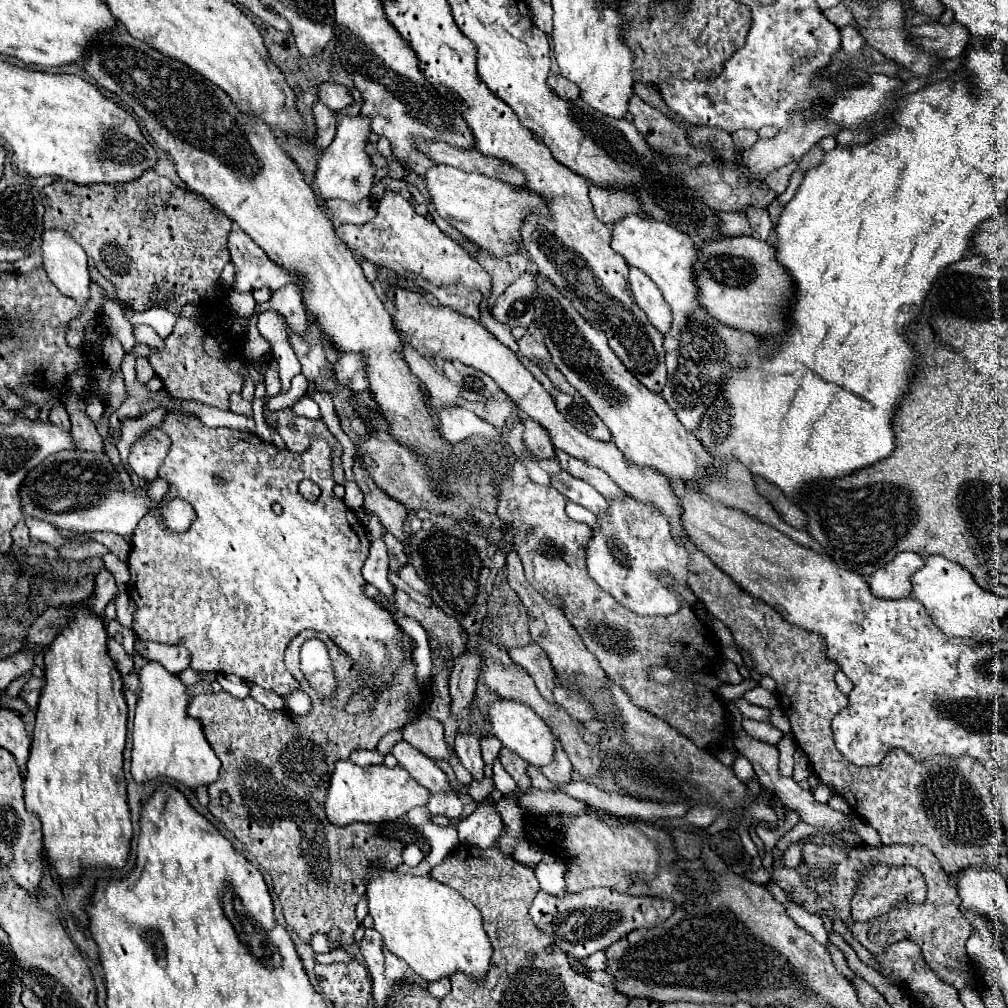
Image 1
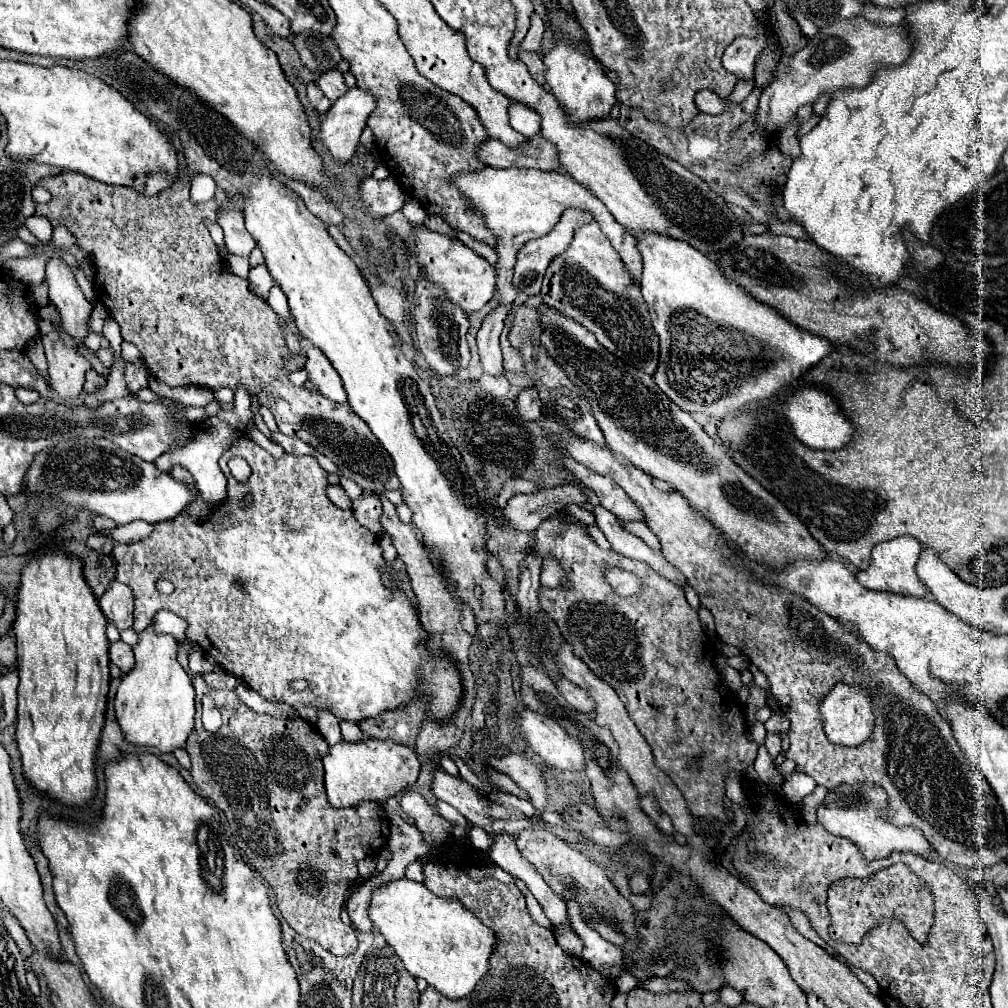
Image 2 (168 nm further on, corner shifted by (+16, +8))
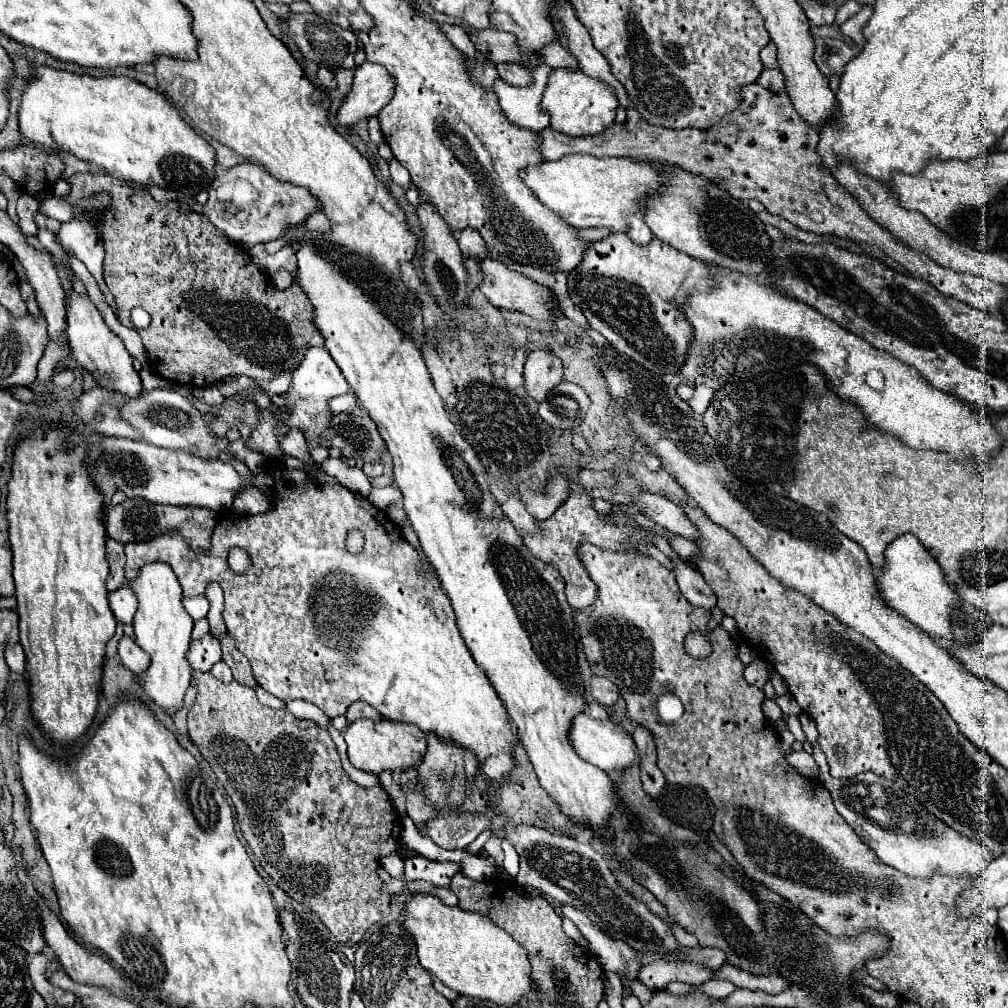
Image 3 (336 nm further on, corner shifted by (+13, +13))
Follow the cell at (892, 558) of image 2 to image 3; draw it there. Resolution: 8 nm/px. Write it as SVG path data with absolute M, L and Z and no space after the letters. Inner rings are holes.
M905 533L891 541L885 551L885 559L887 565L877 575L879 593L895 611L903 613L903 617L919 625L931 637L955 643L973 645L987 633L987 625L993 623L989 615L957 595L957 591L947 583L939 563L927 553L927 549L919 543L915 535Z

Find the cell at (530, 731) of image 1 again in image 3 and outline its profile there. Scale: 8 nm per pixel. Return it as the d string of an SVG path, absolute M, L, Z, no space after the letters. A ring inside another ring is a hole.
M581 713L579 717L575 717L573 721L573 727L571 727L571 741L573 741L573 747L575 751L587 759L589 763L597 765L599 769L603 771L613 771L613 769L629 769L633 767L635 763L639 765L641 763L641 755L639 755L639 749L631 737L631 733L619 725L619 723L613 723L609 719L603 719L603 721L597 721L597 719L591 719L587 713Z

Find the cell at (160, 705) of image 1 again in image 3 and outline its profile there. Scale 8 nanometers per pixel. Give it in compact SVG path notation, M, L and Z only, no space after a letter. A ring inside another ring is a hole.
M161 561L145 563L129 587L137 597L137 613L133 621L137 635L135 641L151 655L151 667L143 675L137 675L137 681L157 705L161 705L169 715L175 715L181 709L185 691L191 683L191 667L185 653L191 641L193 619L183 609L183 589L173 569Z

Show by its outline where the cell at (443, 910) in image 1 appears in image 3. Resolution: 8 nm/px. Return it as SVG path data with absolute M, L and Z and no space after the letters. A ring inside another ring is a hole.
M413 893L413 899L403 905L403 925L413 933L419 953L419 963L433 977L461 995L487 999L497 1005L513 1007L531 993L531 963L527 951L491 919L479 913L449 907L433 895Z

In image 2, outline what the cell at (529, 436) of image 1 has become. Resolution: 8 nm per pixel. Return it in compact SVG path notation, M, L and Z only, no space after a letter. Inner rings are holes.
M536 388L522 390L516 398L516 408L518 408L518 414L522 416L522 420L538 420L540 414L542 414L538 390Z

